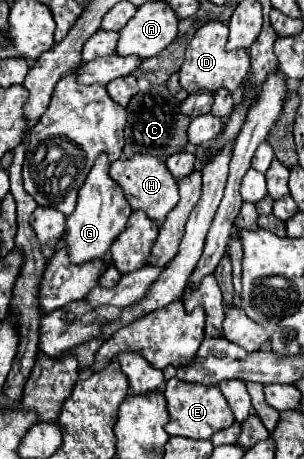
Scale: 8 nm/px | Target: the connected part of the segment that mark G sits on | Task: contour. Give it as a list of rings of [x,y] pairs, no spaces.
[[[100,155],[96,159],[92,171],[88,173],[84,185],[78,191],[78,203],[76,203],[74,213],[66,217],[64,245],[70,255],[70,263],[74,263],[74,265],[102,259],[108,253],[114,239],[124,231],[126,221],[132,213],[120,185],[110,179],[108,169],[110,169],[110,163],[108,163],[106,155]]]

